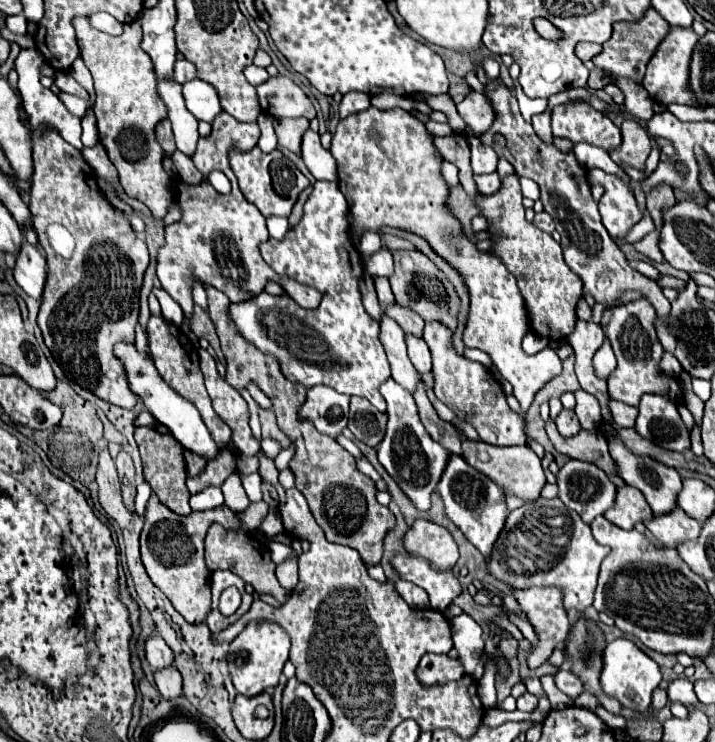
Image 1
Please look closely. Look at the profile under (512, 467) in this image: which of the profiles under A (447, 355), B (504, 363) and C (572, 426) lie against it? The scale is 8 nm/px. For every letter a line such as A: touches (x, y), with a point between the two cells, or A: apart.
A: touches (501, 446)
B: apart
C: apart

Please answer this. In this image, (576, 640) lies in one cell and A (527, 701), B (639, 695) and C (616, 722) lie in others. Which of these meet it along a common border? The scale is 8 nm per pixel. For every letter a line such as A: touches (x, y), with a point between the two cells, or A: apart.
A: apart
B: touches (600, 675)
C: touches (605, 709)

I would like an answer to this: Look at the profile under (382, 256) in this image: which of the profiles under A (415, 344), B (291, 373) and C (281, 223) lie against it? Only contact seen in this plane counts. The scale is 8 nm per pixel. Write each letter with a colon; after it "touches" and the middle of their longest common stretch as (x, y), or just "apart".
A: apart
B: touches (363, 264)
C: apart

